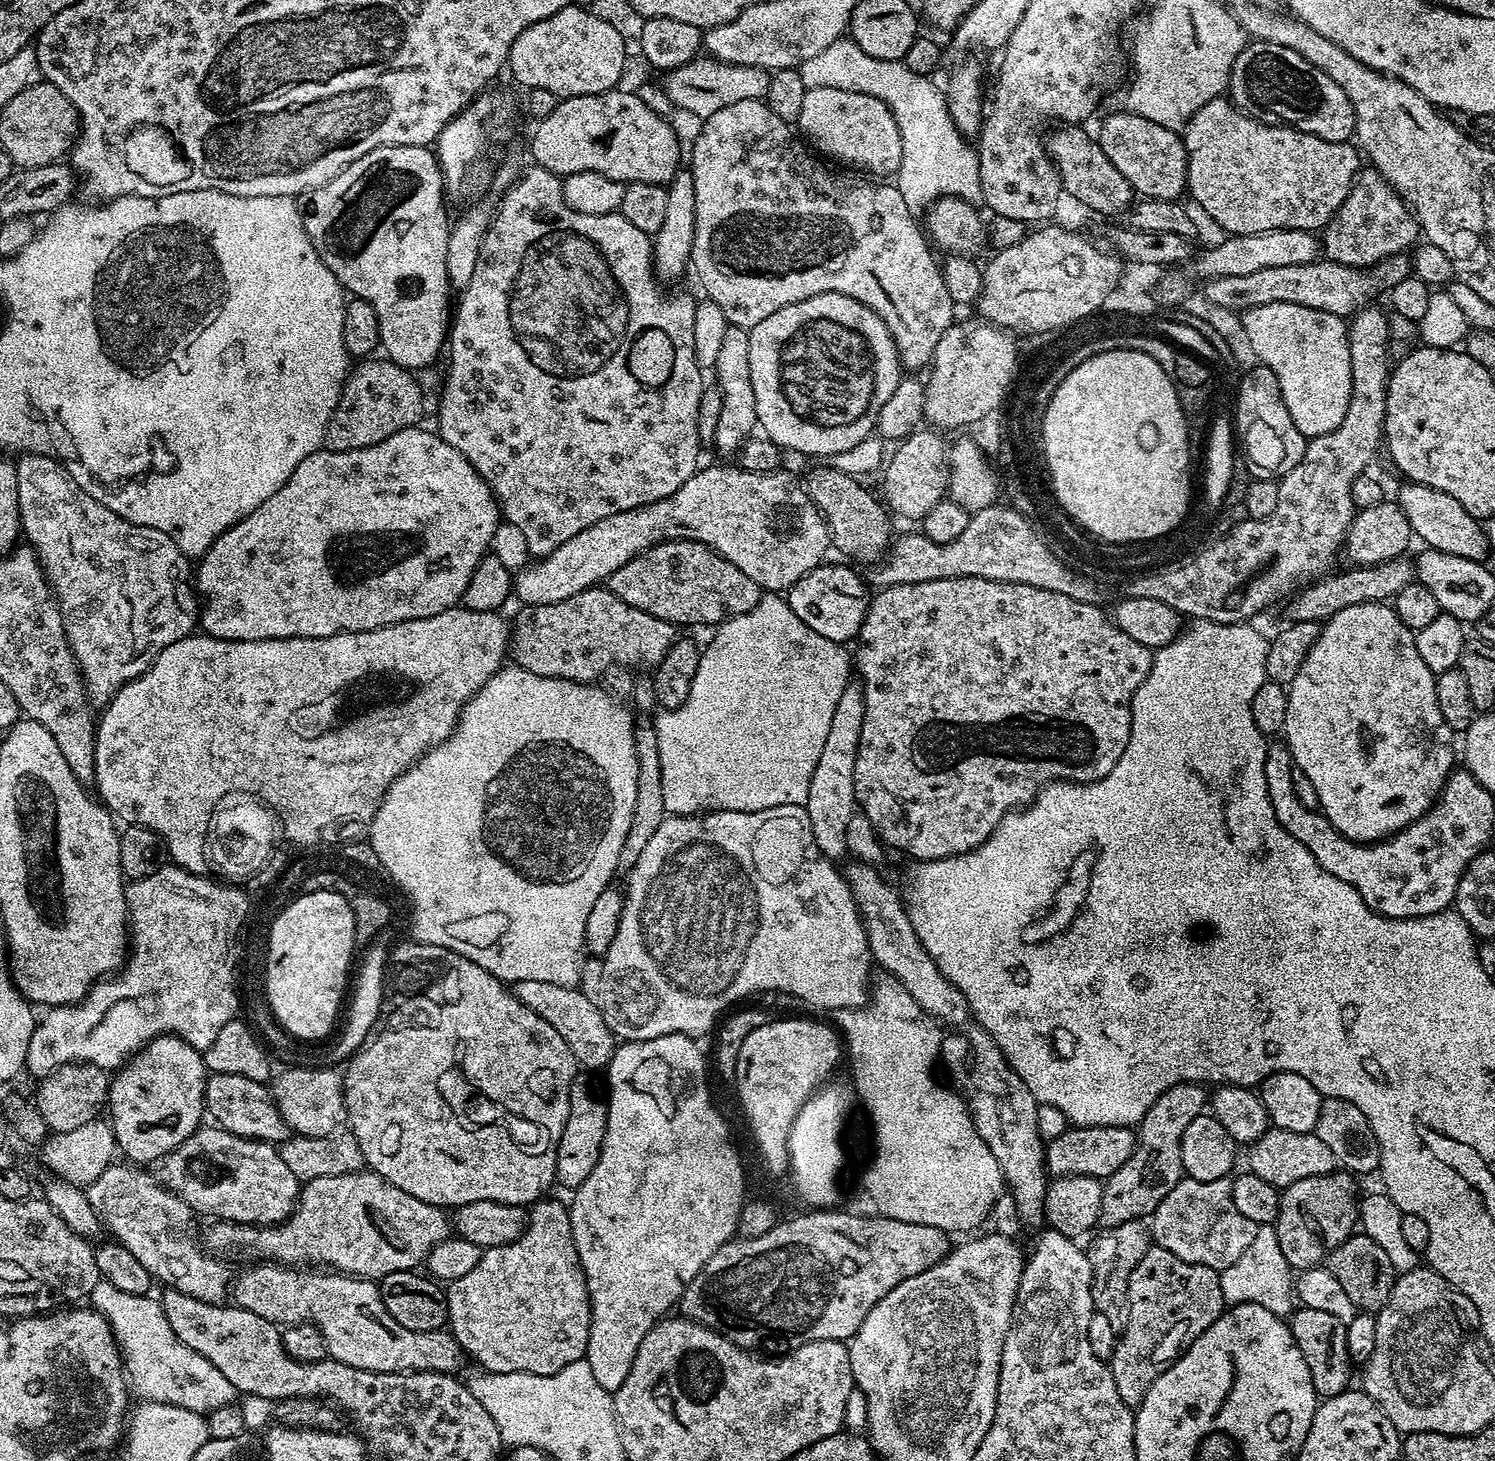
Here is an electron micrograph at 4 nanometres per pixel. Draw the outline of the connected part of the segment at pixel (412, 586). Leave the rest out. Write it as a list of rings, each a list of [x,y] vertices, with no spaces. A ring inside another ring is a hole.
[[[424,426],[407,428],[398,434],[390,434],[390,438],[386,438],[382,442],[378,442],[374,446],[366,446],[358,450],[346,450],[345,452],[333,452],[331,450],[321,450],[310,454],[306,458],[302,458],[302,462],[298,462],[298,470],[294,470],[294,474],[290,474],[290,478],[282,486],[282,490],[278,490],[275,494],[270,494],[270,498],[266,498],[266,502],[262,502],[262,506],[258,506],[258,510],[254,510],[254,514],[250,514],[246,518],[242,518],[230,530],[226,530],[213,542],[203,556],[199,557],[198,563],[194,568],[194,591],[198,597],[198,624],[202,629],[203,635],[213,636],[214,638],[222,638],[223,640],[273,640],[274,638],[326,638],[333,636],[339,632],[369,632],[370,630],[378,630],[385,628],[391,624],[398,622],[410,622],[418,618],[430,618],[434,614],[442,614],[442,610],[450,610],[457,607],[464,599],[464,591],[470,582],[470,574],[478,566],[478,562],[483,556],[489,555],[492,539],[496,536],[496,531],[502,525],[502,513],[500,506],[496,502],[496,495],[490,490],[490,486],[478,474],[470,462],[466,462],[466,458],[462,458],[462,454],[458,454],[458,450],[454,450],[454,446],[450,446],[445,440],[440,439],[435,431],[427,432]]]

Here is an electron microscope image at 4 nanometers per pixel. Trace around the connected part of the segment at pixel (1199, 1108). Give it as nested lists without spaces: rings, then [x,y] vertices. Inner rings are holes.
[[[1199,1083],[1170,1086],[1146,1110],[1138,1125],[1138,1143],[1134,1154],[1126,1158],[1126,1163],[1114,1174],[1103,1181],[1103,1194],[1099,1227],[1120,1226],[1122,1222],[1144,1220],[1151,1217],[1152,1211],[1174,1190],[1174,1186],[1184,1176],[1184,1167],[1180,1164],[1180,1143],[1182,1134],[1194,1118],[1202,1115],[1206,1108],[1206,1092]]]

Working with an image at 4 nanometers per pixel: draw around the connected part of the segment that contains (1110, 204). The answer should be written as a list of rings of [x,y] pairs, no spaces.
[[[1075,124],[1056,126],[1052,133],[1047,133],[1046,147],[1052,165],[1060,175],[1060,187],[1068,192],[1084,208],[1097,212],[1100,216],[1120,216],[1131,209],[1134,193],[1130,182],[1119,170],[1114,170],[1114,162],[1102,154],[1102,146],[1095,135],[1087,132],[1087,127]]]

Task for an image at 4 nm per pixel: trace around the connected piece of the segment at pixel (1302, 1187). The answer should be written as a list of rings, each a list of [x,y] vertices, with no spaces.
[[[1337,1170],[1314,1178],[1302,1178],[1302,1182],[1294,1182],[1281,1191],[1274,1227],[1278,1246],[1282,1246],[1282,1255],[1289,1268],[1303,1270],[1323,1265],[1328,1253],[1357,1231],[1360,1200],[1352,1180],[1355,1180],[1353,1173]]]

